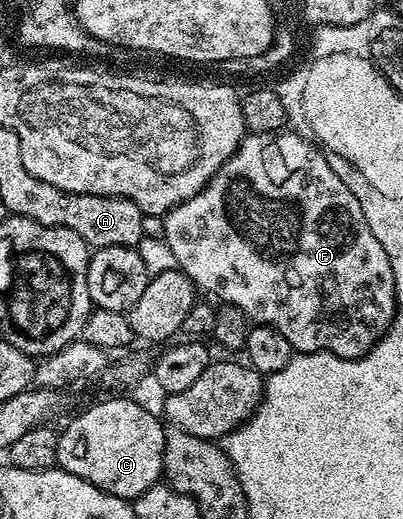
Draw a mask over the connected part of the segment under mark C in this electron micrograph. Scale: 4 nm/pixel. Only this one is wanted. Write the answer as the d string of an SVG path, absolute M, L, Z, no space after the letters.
M104 399L93 405L89 411L81 413L68 423L68 428L60 431L58 441L59 470L68 471L74 477L84 479L90 485L102 489L120 499L136 500L146 489L161 482L164 469L164 433L166 427L160 424L146 408L132 399Z

